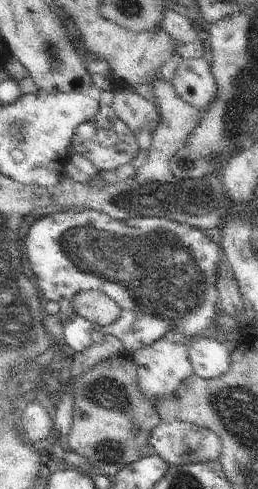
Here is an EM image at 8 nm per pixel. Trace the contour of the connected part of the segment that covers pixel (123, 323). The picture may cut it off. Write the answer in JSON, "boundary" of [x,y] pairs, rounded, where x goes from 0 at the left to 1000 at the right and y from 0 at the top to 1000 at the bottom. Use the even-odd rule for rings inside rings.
{"boundary":[[[384,427],[236,431],[128,450],[101,483],[109,528],[171,605],[236,620],[229,650],[248,667],[252,695],[298,720],[341,710],[349,685],[368,677],[453,687],[496,712],[500,726],[593,708],[678,673],[702,673],[733,687],[810,687],[853,697],[926,695],[930,679],[864,683],[837,661],[857,640],[853,560],[880,524],[860,503],[795,476],[798,470],[640,444],[531,444],[465,452],[426,442],[415,446],[415,436]],[[345,591],[395,593],[469,624],[473,644],[446,663],[403,669],[295,636],[283,611]]]}

